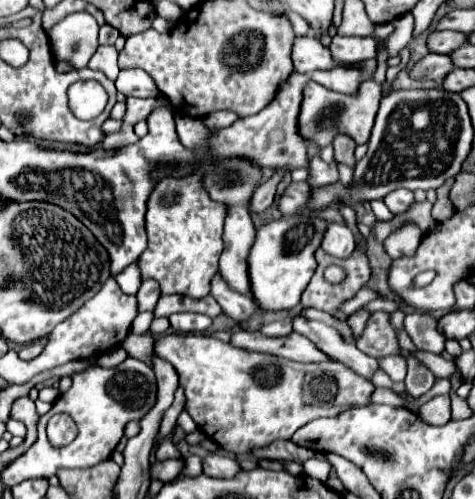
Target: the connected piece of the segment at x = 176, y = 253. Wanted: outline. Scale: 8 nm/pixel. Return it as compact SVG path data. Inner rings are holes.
M193 173L181 179L167 177L158 182L147 201L145 221L149 247L137 261L141 279L155 279L163 295L183 295L193 299L209 295L209 285L217 273L217 261L223 251L221 235L227 211L229 207L225 203L217 203L209 197L201 181L201 173ZM169 191L179 191L181 199L177 205L163 207L159 197Z

